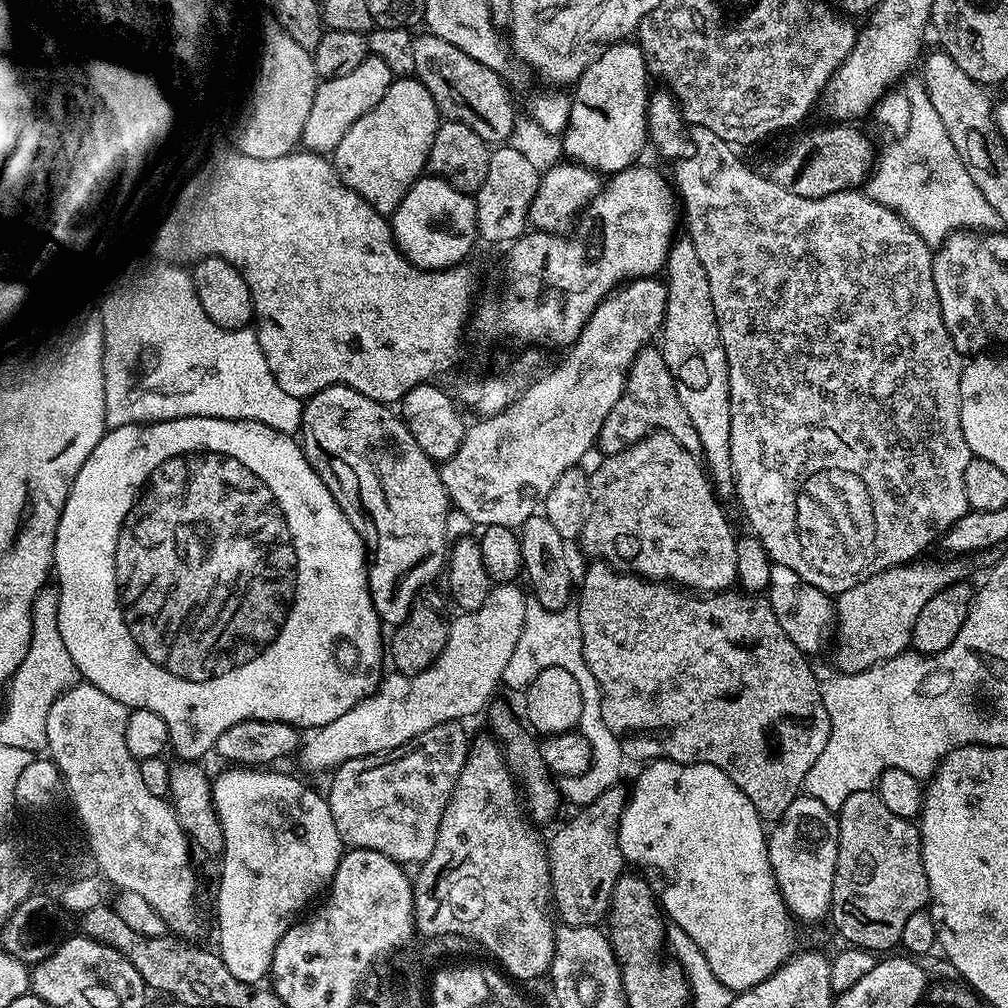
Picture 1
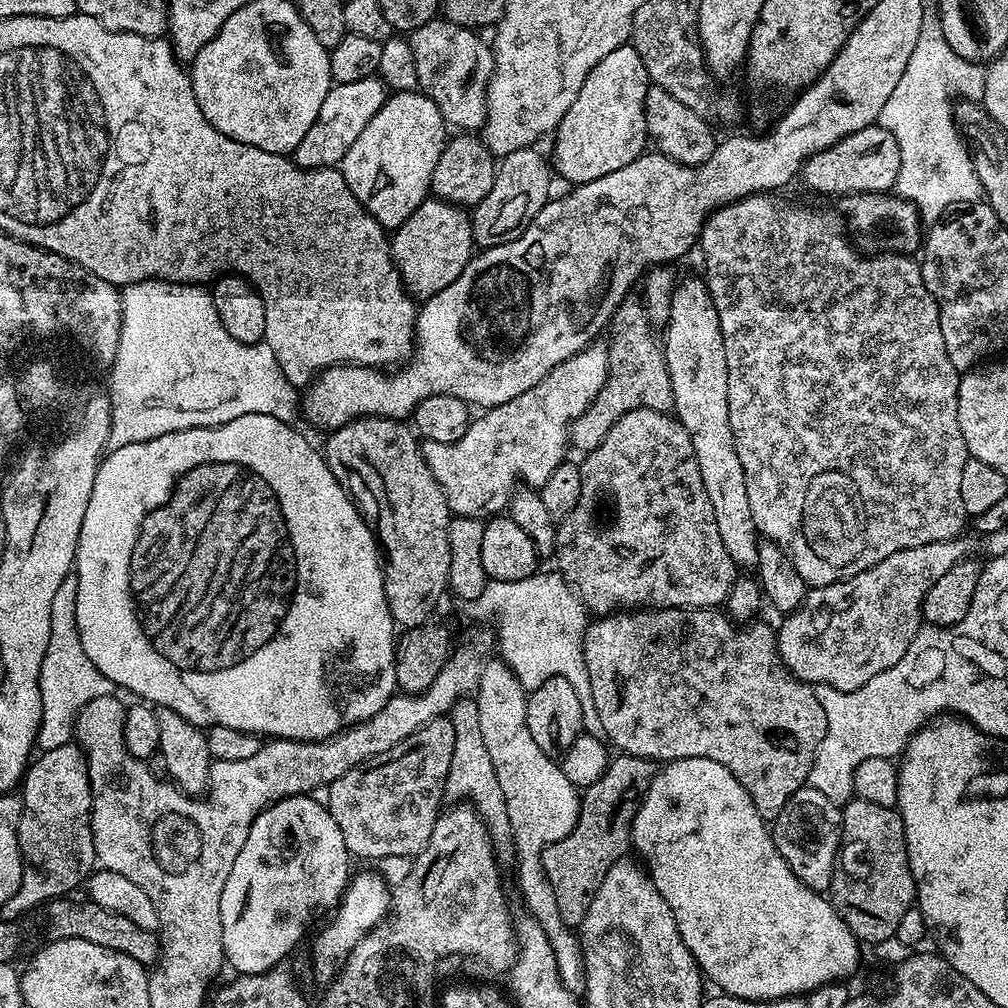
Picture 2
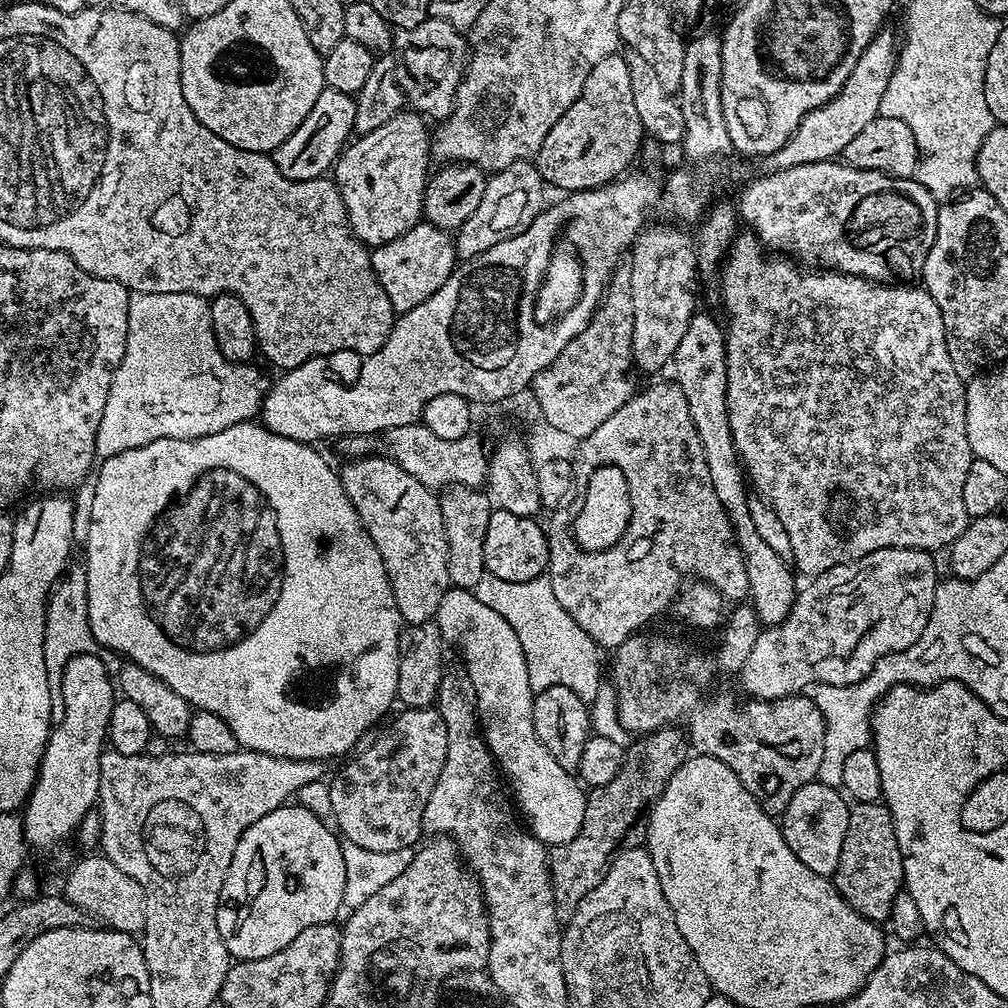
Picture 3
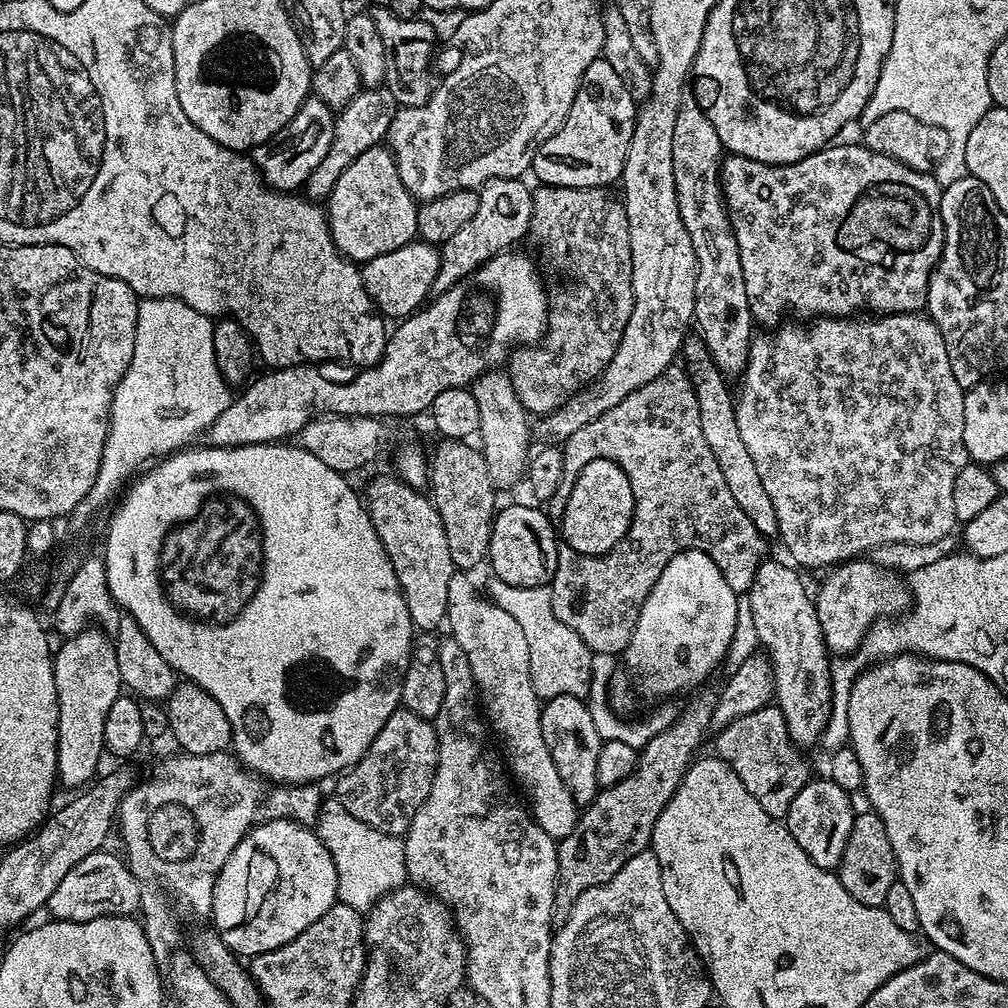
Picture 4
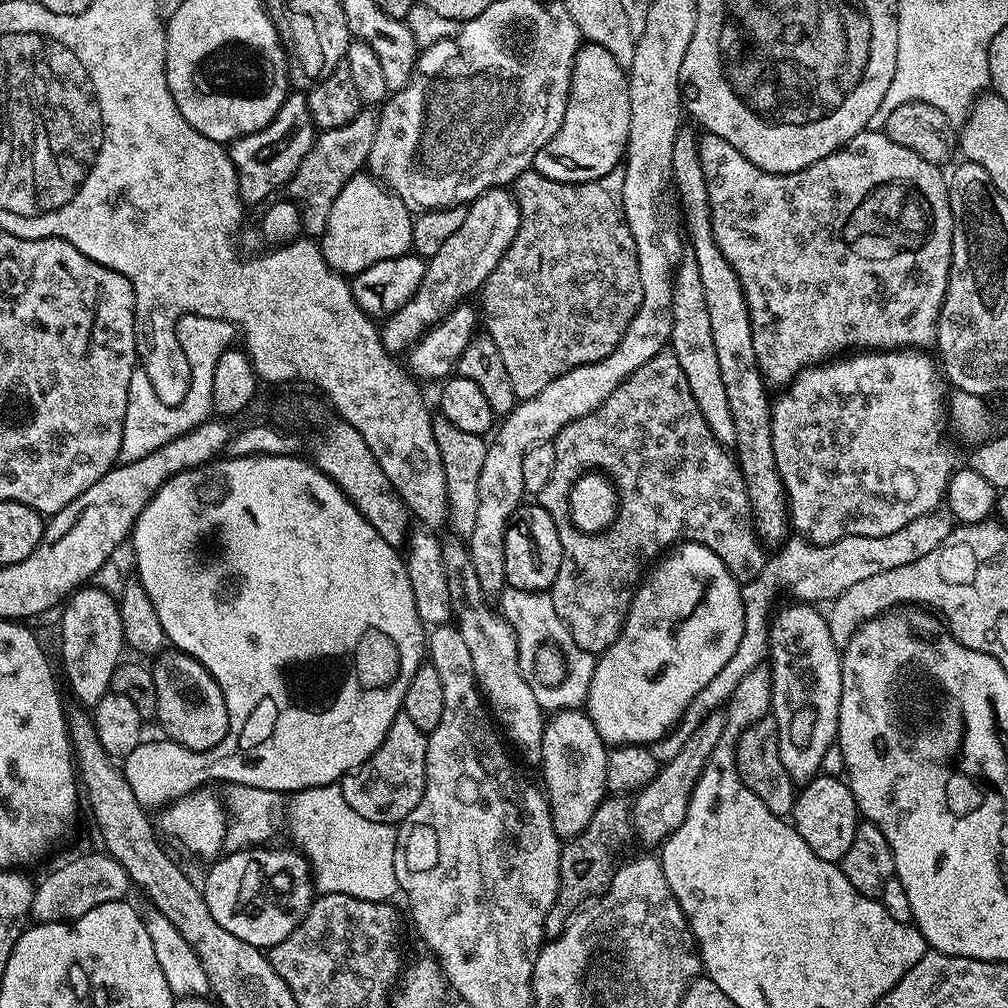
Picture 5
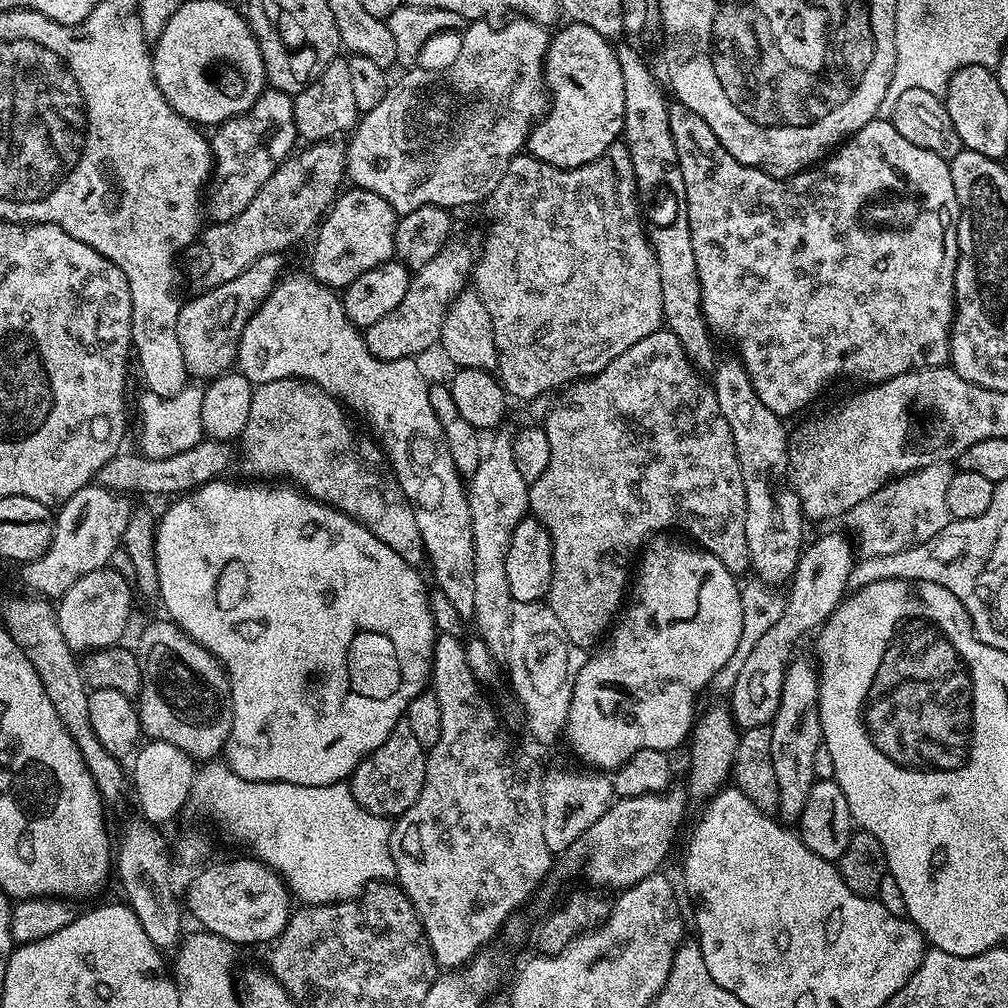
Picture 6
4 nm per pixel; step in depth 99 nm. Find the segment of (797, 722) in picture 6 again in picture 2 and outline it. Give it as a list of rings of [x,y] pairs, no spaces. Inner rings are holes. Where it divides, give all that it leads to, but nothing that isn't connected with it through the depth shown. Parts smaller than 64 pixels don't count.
[[[699,275],[688,276],[679,281],[672,292],[672,309],[666,325],[662,347],[664,361],[670,370],[670,382],[674,390],[672,407],[680,425],[690,434],[690,442],[694,446],[694,458],[702,470],[702,486],[706,486],[706,494],[710,498],[710,506],[714,506],[714,518],[718,525],[718,534],[722,537],[722,546],[726,546],[726,554],[735,562],[737,569],[755,569],[758,562],[758,546],[760,540],[754,522],[754,514],[750,514],[750,498],[746,495],[746,474],[742,470],[742,462],[738,459],[738,450],[734,446],[734,434],[730,430],[730,414],[728,413],[728,371],[726,370],[726,346],[722,342],[722,326],[718,318],[718,310],[708,292],[707,283]]]

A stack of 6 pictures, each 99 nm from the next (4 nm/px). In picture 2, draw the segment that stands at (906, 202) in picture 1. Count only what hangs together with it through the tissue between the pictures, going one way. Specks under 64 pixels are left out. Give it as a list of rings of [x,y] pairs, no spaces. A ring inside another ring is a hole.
[[[925,15],[922,22],[922,34],[918,38],[918,46],[914,46],[914,54],[910,54],[910,62],[906,62],[906,70],[902,70],[902,78],[898,78],[898,86],[894,86],[894,94],[886,98],[886,106],[882,106],[879,127],[890,130],[898,142],[900,151],[900,169],[894,189],[895,195],[903,200],[911,200],[916,205],[921,221],[936,222],[945,215],[951,204],[960,204],[963,200],[976,202],[981,199],[980,183],[974,170],[972,153],[956,127],[954,111],[955,98],[976,98],[982,92],[982,68],[979,64],[971,64],[950,50],[950,42],[942,34],[942,26],[935,15]]]

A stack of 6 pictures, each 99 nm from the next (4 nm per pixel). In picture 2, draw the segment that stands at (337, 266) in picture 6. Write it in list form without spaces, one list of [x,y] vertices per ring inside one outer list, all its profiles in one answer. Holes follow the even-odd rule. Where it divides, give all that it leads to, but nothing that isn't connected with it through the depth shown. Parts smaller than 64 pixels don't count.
[[[419,90],[410,92],[392,92],[384,101],[384,105],[378,110],[378,114],[374,114],[374,118],[370,118],[370,122],[366,122],[366,130],[362,130],[362,134],[358,134],[358,139],[354,141],[354,146],[350,146],[350,150],[346,150],[346,154],[339,162],[340,173],[346,178],[346,186],[350,186],[350,194],[354,194],[354,198],[358,198],[358,202],[385,230],[395,230],[402,226],[402,222],[406,222],[406,218],[410,218],[410,214],[414,214],[414,210],[418,210],[418,206],[422,206],[422,202],[429,199],[432,190],[432,175],[434,174],[434,166],[438,166],[438,158],[442,154],[446,143],[446,125],[442,114],[438,110],[438,106],[434,106],[434,102],[429,96],[425,96]]]

